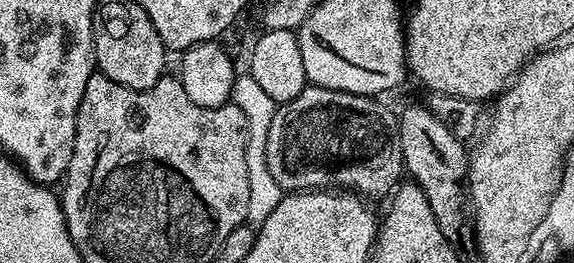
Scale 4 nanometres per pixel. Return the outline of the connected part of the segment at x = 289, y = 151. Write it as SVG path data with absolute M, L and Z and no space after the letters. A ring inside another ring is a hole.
M309 85L295 99L278 104L275 111L275 119L271 119L271 131L267 131L267 167L271 170L271 175L275 178L275 183L283 191L348 191L356 193L362 198L369 197L388 198L393 190L397 188L403 177L405 160L401 154L401 135L399 132L399 121L385 105L380 105L380 100L363 93L348 93L338 89L324 89L318 85Z

